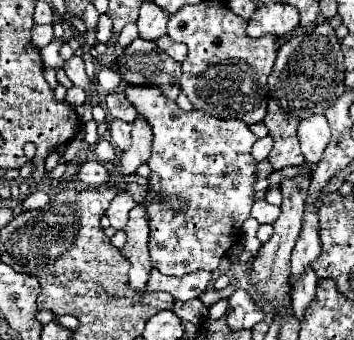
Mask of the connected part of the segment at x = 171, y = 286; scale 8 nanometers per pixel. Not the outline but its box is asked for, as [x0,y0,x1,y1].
[149,269,213,301]

